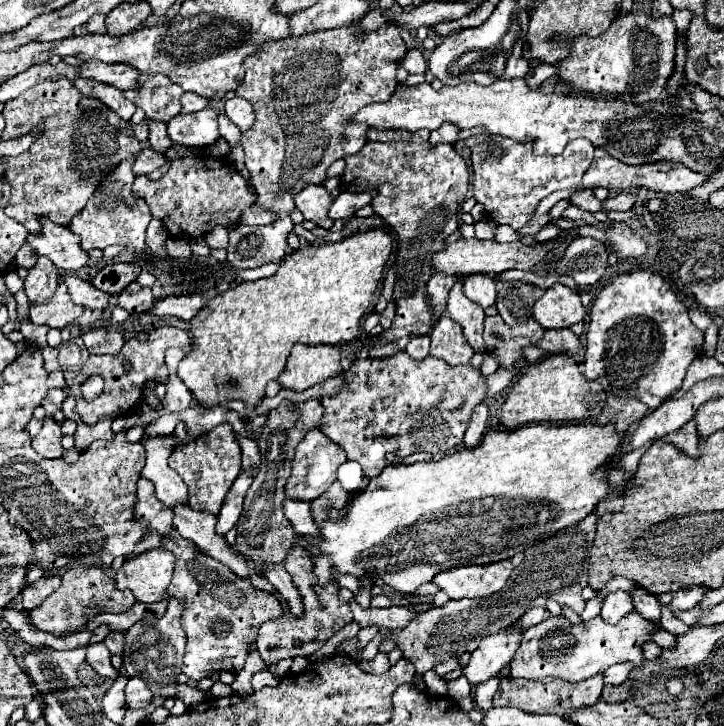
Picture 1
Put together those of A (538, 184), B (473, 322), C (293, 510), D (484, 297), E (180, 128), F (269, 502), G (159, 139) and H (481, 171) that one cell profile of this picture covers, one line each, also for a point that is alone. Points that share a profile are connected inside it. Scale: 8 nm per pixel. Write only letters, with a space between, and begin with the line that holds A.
A H
B
C
D
E
F
G

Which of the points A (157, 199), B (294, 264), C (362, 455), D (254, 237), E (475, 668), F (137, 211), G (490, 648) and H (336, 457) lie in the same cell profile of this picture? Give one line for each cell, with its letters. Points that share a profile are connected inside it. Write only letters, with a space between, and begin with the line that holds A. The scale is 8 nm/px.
A
B
C
D
E G
F
H

